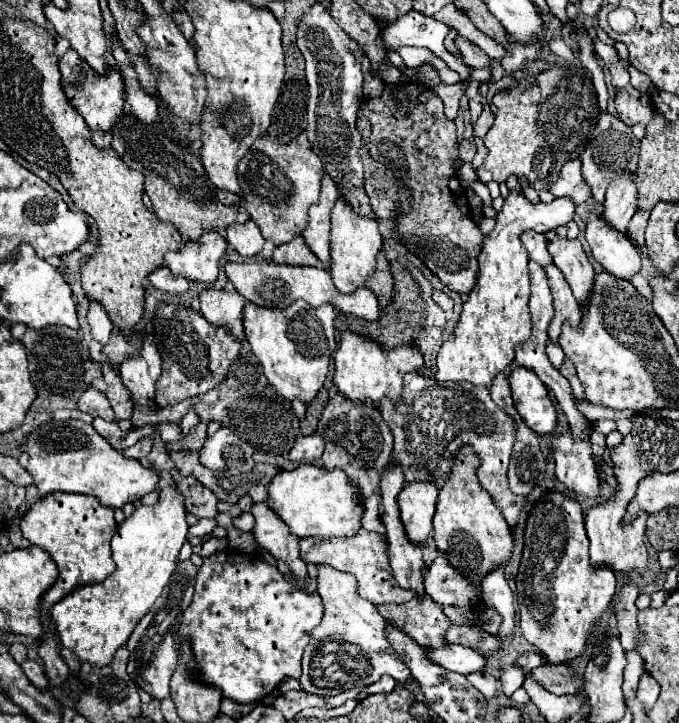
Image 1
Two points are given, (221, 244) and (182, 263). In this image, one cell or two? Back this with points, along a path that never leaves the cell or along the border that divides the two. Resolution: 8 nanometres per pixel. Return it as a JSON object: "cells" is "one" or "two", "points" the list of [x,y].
{"cells":"one","points":[[202,258]]}

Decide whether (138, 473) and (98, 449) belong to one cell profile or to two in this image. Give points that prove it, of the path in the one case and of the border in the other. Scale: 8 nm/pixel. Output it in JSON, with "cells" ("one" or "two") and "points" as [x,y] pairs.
{"cells":"one","points":[[113,468]]}

